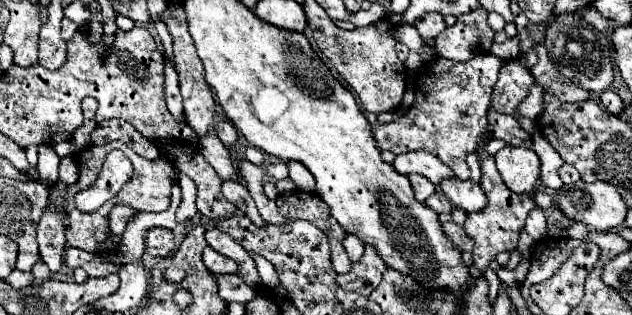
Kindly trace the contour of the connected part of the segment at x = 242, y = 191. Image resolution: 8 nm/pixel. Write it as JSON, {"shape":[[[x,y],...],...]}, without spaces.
{"shape":[[[224,180],[222,182],[222,194],[234,204],[238,206],[246,216],[250,216],[250,220],[254,224],[262,224],[262,218],[256,210],[256,204],[252,202],[252,196],[248,194],[248,188],[236,180]]]}

